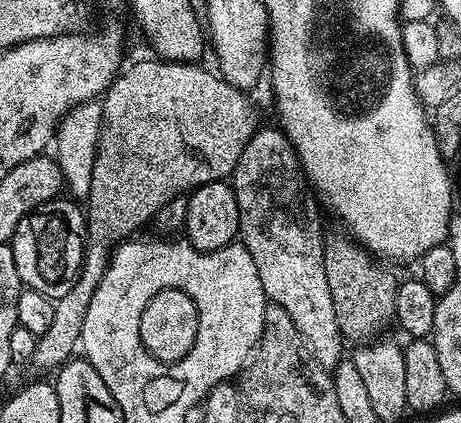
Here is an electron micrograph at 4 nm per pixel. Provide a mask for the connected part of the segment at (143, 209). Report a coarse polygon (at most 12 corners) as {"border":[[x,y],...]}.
{"border":[[194,62],[129,64],[101,99],[84,259],[30,364],[80,342],[113,250],[230,178],[260,128]]}

